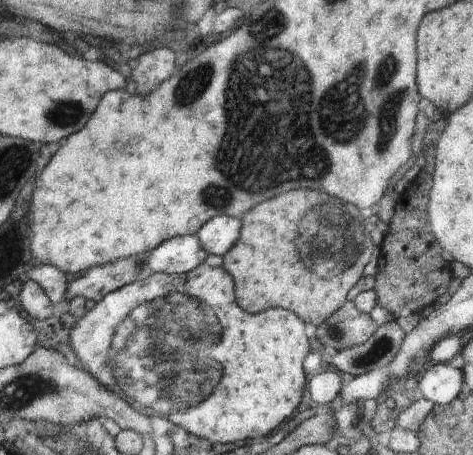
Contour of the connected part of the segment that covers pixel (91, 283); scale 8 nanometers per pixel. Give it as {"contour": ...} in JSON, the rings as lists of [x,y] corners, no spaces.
{"contour":[[[138,257],[119,258],[111,264],[95,266],[73,277],[67,284],[68,299],[83,295],[85,299],[101,301],[108,293],[137,281],[142,276]]]}

